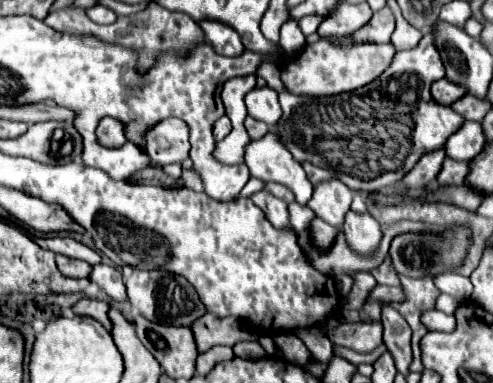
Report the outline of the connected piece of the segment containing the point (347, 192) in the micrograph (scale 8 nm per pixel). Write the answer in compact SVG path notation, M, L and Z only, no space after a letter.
M334 178L330 182L320 182L318 186L314 186L314 196L308 202L308 208L330 226L342 226L350 204L352 190Z

